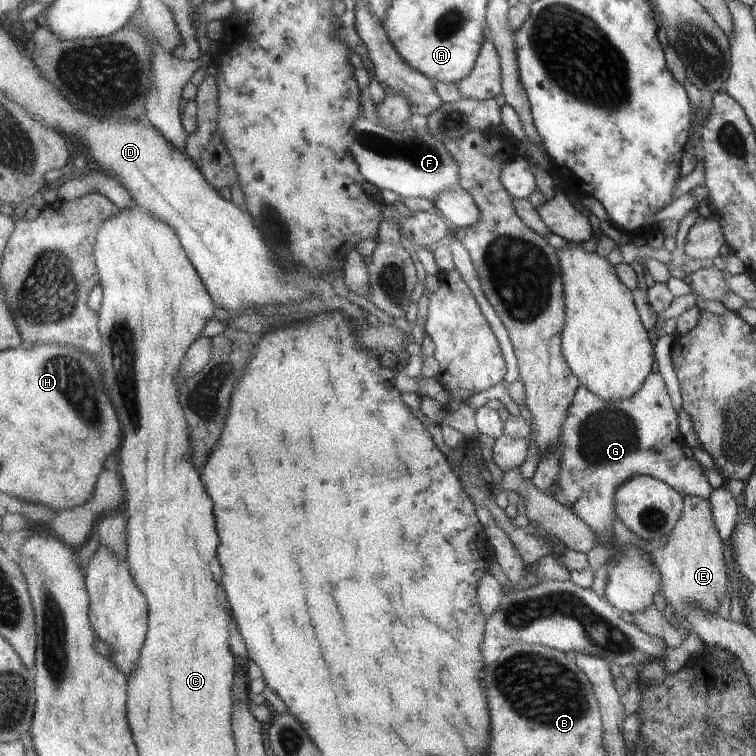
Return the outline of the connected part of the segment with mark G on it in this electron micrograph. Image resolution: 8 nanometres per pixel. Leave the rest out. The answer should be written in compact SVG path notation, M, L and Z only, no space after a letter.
M650 372L643 380L642 387L630 398L619 401L605 401L585 386L579 386L574 404L570 407L562 434L551 452L559 454L559 474L556 480L558 491L554 500L585 520L586 524L609 545L612 540L612 524L615 520L615 495L621 484L633 476L654 477L657 481L674 489L682 498L693 496L706 500L712 494L711 486L705 477L705 470L688 452L680 434L676 411L673 409L663 380L657 372Z

